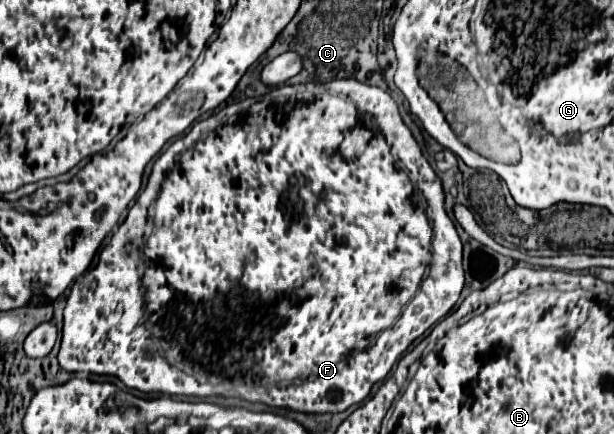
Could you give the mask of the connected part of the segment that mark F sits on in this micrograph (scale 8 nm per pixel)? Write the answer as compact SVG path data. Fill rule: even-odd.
M334 79L334 81L328 81L328 83L314 83L314 81L310 81L310 83L300 83L300 85L280 85L280 87L274 87L274 89L270 89L270 91L268 91L268 93L264 93L264 95L260 95L260 97L250 97L250 99L244 99L244 101L236 101L236 103L232 103L232 105L226 105L226 107L224 107L224 109L220 109L220 111L218 111L218 113L212 113L212 115L210 115L210 117L206 117L206 119L202 119L202 121L198 121L198 123L196 123L196 125L194 125L194 127L192 127L192 129L190 129L190 132L189 132L189 133L188 133L188 135L186 135L186 137L182 137L182 139L178 139L178 141L176 141L176 143L174 143L174 145L170 145L170 146L169 146L169 147L168 147L168 148L167 148L167 150L166 150L166 151L165 151L165 153L164 153L164 152L162 152L162 153L161 153L161 155L159 155L159 157L158 157L158 158L157 158L157 160L156 160L156 161L155 161L155 163L154 163L154 165L153 165L153 168L152 168L152 171L151 171L151 173L150 173L150 175L149 175L149 178L148 178L148 182L147 182L147 185L146 185L146 187L145 187L145 189L144 189L144 191L142 191L142 192L141 192L141 193L140 193L140 194L139 194L139 196L138 196L138 197L137 197L137 199L136 199L136 202L135 202L135 204L134 204L134 205L133 205L133 206L132 206L132 207L131 207L131 208L130 208L130 209L129 209L129 210L128 210L128 215L127 215L127 217L126 217L126 219L125 219L125 221L124 221L124 222L123 222L123 223L122 223L122 224L121 224L121 225L120 225L120 227L118 227L118 231L116 231L116 233L114 233L114 235L112 235L112 239L110 239L110 243L108 243L108 245L106 245L106 247L104 247L104 251L102 251L102 253L100 253L100 259L98 259L98 265L96 265L96 267L94 267L94 269L90 269L90 271L86 271L86 273L84 273L84 275L82 275L82 277L80 277L80 279L78 279L78 281L76 281L76 283L74 283L74 287L72 287L72 293L70 293L70 297L68 297L68 301L66 301L66 307L64 307L64 329L62 329L62 345L60 345L60 353L58 353L58 363L60 363L60 367L62 367L62 369L64 369L64 371L68 371L68 373L94 373L94 375L114 375L114 377L118 377L118 379L120 379L120 381L122 381L122 383L124 383L124 385L126 385L126 387L130 387L130 389L138 389L138 391L142 391L142 393L164 393L164 395L186 395L186 397L210 397L210 395L222 395L222 397L238 397L238 399L244 399L244 401L248 401L248 403L264 403L264 405L268 405L268 407L278 407L278 409L292 409L292 411L298 411L298 413L318 413L318 415L324 415L324 413L340 413L340 411L346 411L346 409L348 409L348 407L352 407L352 405L358 405L358 403L360 403L360 401L364 401L364 399L366 399L366 397L368 397L368 393L370 393L370 389L372 389L372 385L374 385L374 383L378 383L378 381L382 381L382 379L384 379L384 377L386 377L386 375L388 375L388 371L390 371L390 369L392 369L392 365L394 365L394 361L396 361L396 359L400 359L400 357L402 357L402 355L404 355L404 351L406 351L406 349L408 349L408 345L410 345L410 343L412 343L412 341L414 341L414 339L418 339L418 337L420 337L420 335L424 335L424 333L426 333L426 331L428 331L428 329L430 329L430 327L432 327L432 325L434 325L434 323L436 323L436 321L438 321L438 319L442 319L442 317L444 317L444 315L446 315L446 313L448 313L448 311L450 311L450 309L452 309L452 307L454 307L454 305L456 305L456 301L458 301L458 297L460 297L460 291L462 291L462 287L464 287L464 267L462 267L462 241L460 241L460 237L458 237L458 233L456 233L456 227L454 227L454 221L452 221L452 219L450 219L450 217L448 217L448 213L446 213L446 209L444 209L444 189L442 189L442 181L440 181L440 177L438 177L438 175L436 175L436 173L434 173L434 171L432 171L432 167L430 167L430 163L428 163L428 161L426 161L426 159L424 159L424 155L422 155L422 151L420 151L420 147L418 147L418 143L416 143L416 139L414 139L414 137L412 137L412 133L410 133L410 129L408 129L408 127L406 127L406 125L404 125L404 121L402 121L402 117L400 117L400 111L399 111L399 105L398 105L398 104L397 104L397 103L396 103L396 102L394 102L394 99L392 99L392 97L390 97L390 93L389 93L389 90L388 90L388 91L385 91L385 90L383 90L383 89L381 89L381 88L379 88L379 87L377 87L377 86L371 86L371 85L368 85L368 84L365 84L365 83L360 83L360 81L356 81L356 79ZM153 203L154 203L154 219L152 219L152 231L150 231L150 235L148 235L148 237L146 237L146 241L144 241L144 247L142 247L142 235L146 235L146 218L147 218L147 213L148 213L148 209L149 209L149 207L150 207L150 206L151 206L151 205L152 205L152 204L153 204ZM428 203L430 203L430 219L434 219L434 263L430 263L430 261L432 261L432 253L430 253L430 241L432 241L432 225L430 225L430 219L428 219L428 215L426 215L426 207L428 207ZM142 261L144 261L144 265L146 265L146 267L144 267L144 273L142 273L142 279L140 279L140 267L138 267L138 265L142 265ZM426 265L430 265L430 275L426 275L426 283L422 283L422 279L424 279L424 273L426 273ZM142 285L144 285L144 289L146 289L146 293L144 293L144 297L142 297L142 295L140 295L140 287L142 287Z

